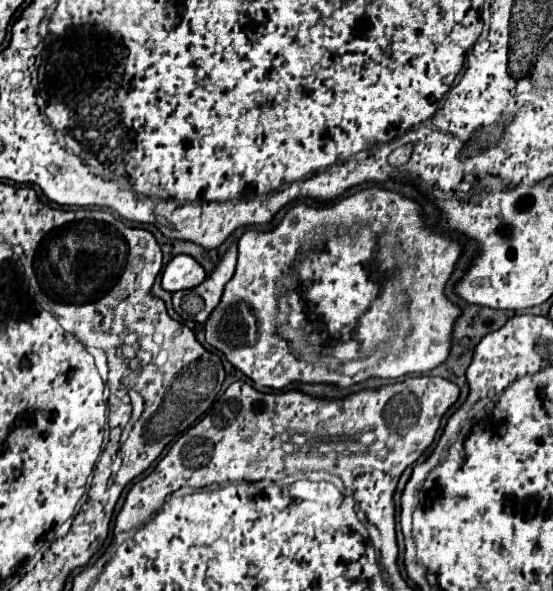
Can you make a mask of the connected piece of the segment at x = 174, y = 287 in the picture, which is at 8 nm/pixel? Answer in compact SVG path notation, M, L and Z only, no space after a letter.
M179 254L171 258L171 262L163 272L163 288L167 292L187 290L187 288L199 286L203 280L205 280L205 270L195 258L187 254Z

